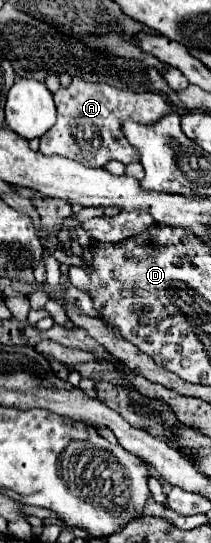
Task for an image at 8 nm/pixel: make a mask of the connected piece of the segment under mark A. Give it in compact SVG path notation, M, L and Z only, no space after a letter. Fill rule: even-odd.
M73 78L69 88L59 88L55 94L57 124L41 136L39 152L45 156L63 156L77 160L89 168L101 168L111 160L131 164L139 162L139 152L127 142L123 134L123 122L133 120L143 126L153 126L163 116L171 114L173 108L161 94L153 92L127 92L109 84L91 84L81 78Z

